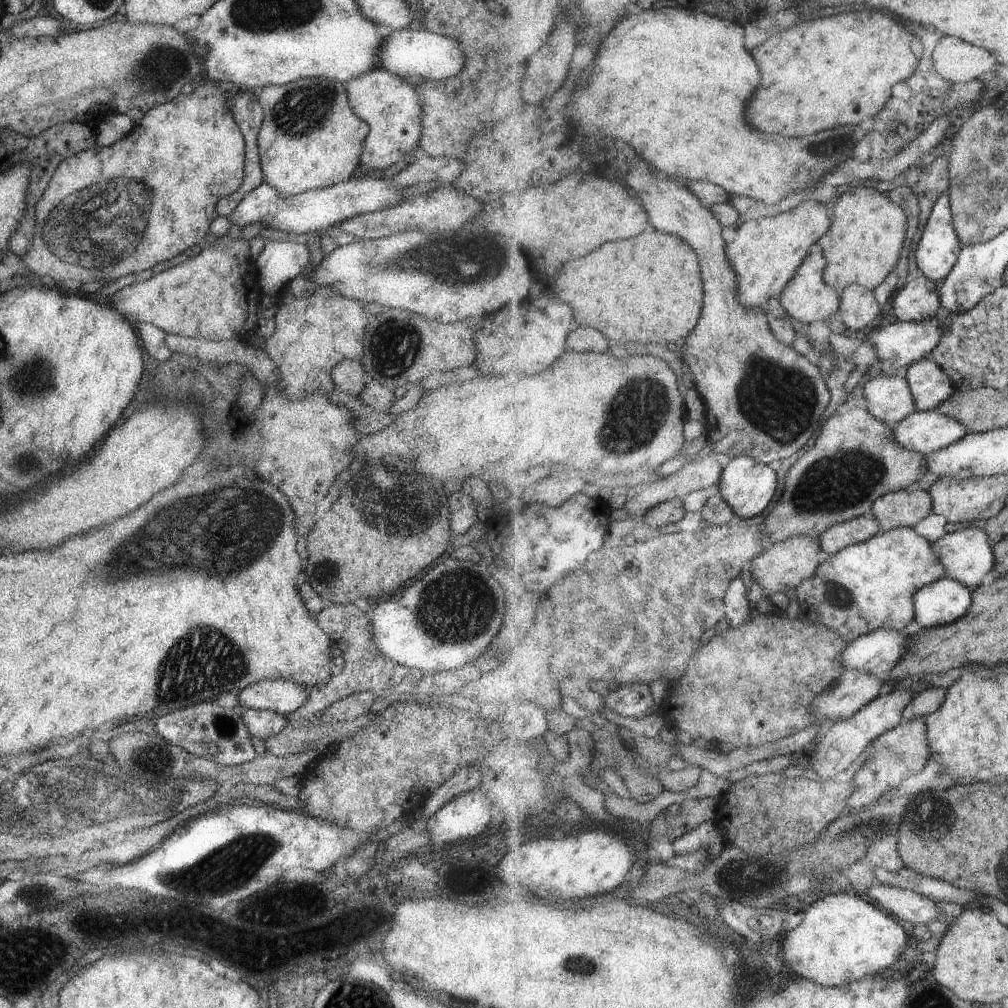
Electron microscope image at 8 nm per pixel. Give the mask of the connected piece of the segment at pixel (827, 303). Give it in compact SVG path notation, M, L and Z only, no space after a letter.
M810 254L796 272L795 277L785 285L782 293L779 294L780 303L788 314L805 324L821 322L830 316L837 314L840 310L841 294L831 285L825 282L824 270L828 262L821 254Z

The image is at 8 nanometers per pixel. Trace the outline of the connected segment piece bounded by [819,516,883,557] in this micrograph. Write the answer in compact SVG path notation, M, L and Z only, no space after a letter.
M862 516L829 527L819 538L822 550L829 556L845 547L856 545L883 532L883 527L873 516Z

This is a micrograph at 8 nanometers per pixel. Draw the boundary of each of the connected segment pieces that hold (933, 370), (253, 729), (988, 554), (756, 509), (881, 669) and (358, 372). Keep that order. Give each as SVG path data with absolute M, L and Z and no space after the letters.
M929 358L913 363L905 372L917 411L937 410L956 391L949 375Z
M267 709L239 710L243 724L247 727L250 736L259 740L275 736L285 726L285 716Z
M968 526L966 529L947 533L942 539L936 540L932 546L936 548L936 554L941 558L946 576L972 589L989 581L996 568L995 550L987 542L987 534L983 530L976 530Z
M741 455L732 459L723 469L720 482L721 496L732 506L734 513L743 520L755 518L767 510L771 500L777 494L776 471L753 458Z
M879 629L849 643L841 651L840 661L845 669L865 671L881 679L907 658L912 636L905 637L895 629Z
M343 359L330 368L330 379L335 389L357 397L365 388L368 376L359 360Z

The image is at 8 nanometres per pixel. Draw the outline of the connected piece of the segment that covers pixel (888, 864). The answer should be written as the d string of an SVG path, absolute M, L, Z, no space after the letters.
M883 835L876 837L869 847L867 863L873 866L883 867L892 873L899 872L906 864L898 851L898 837L895 835Z

